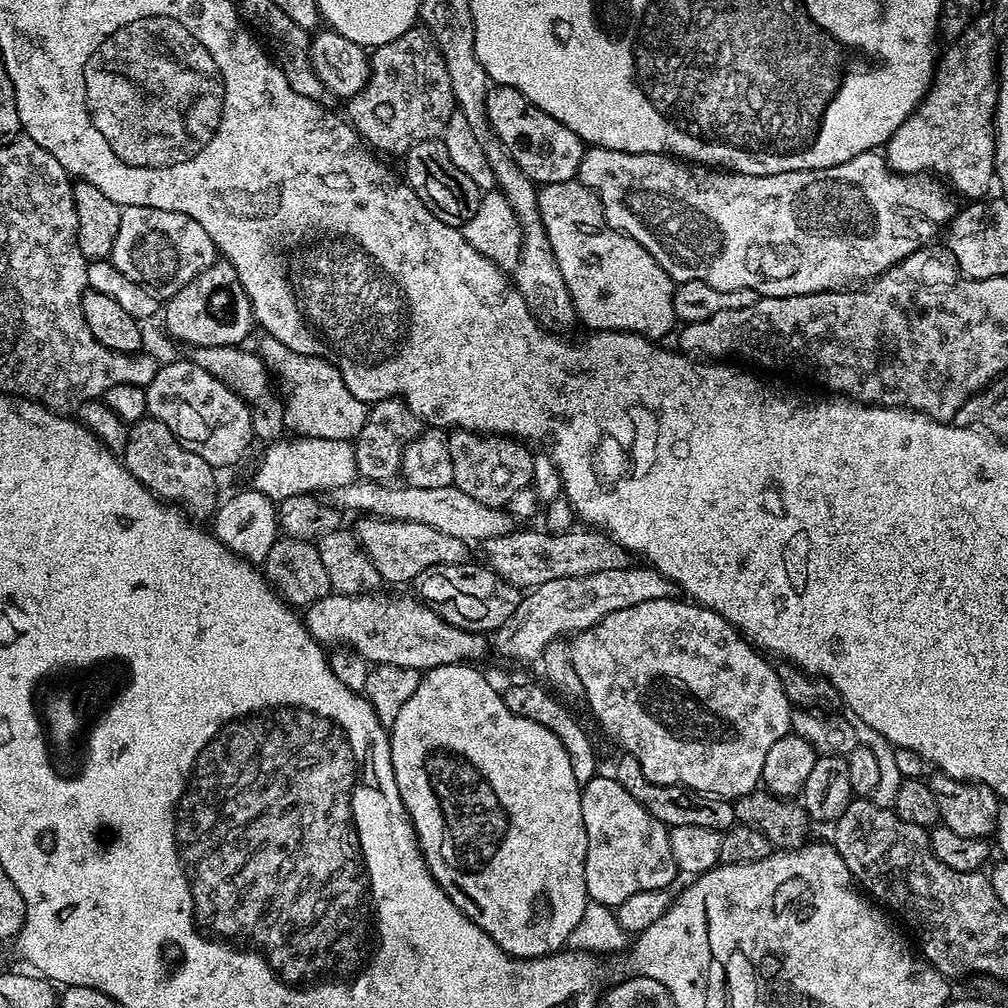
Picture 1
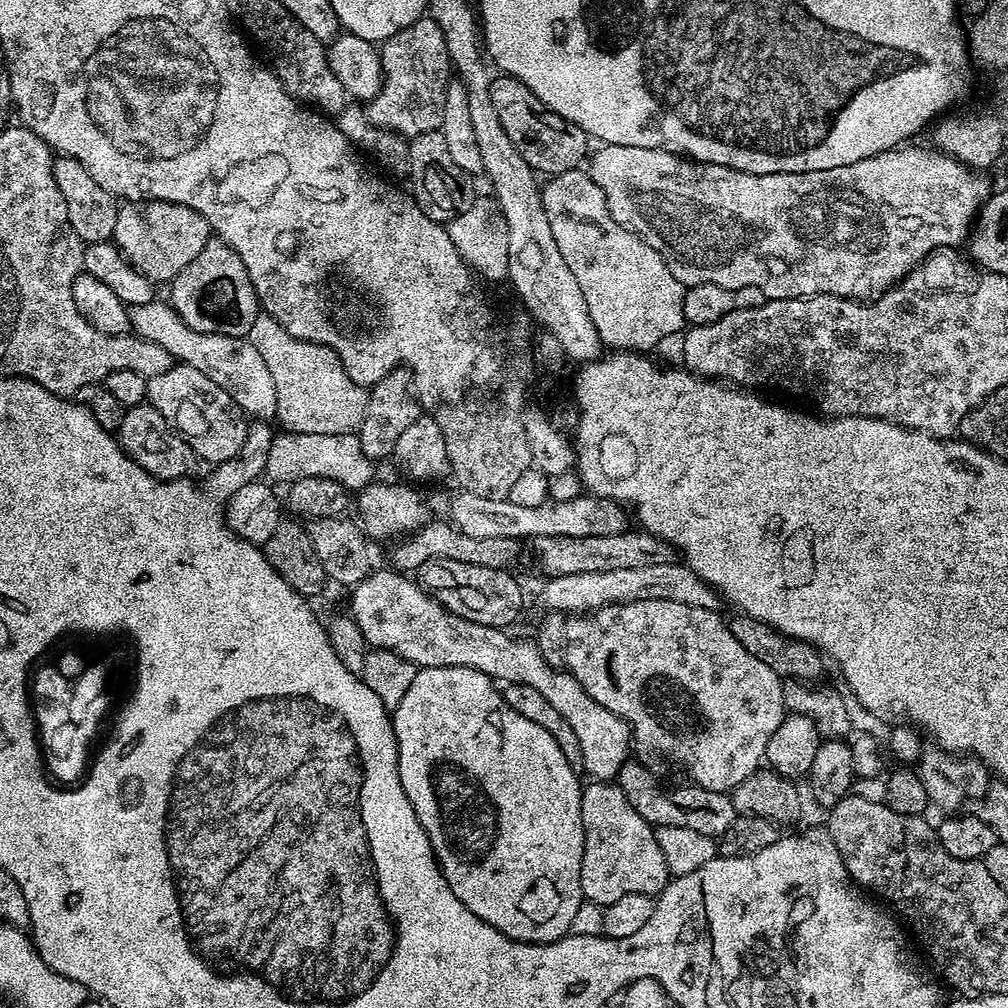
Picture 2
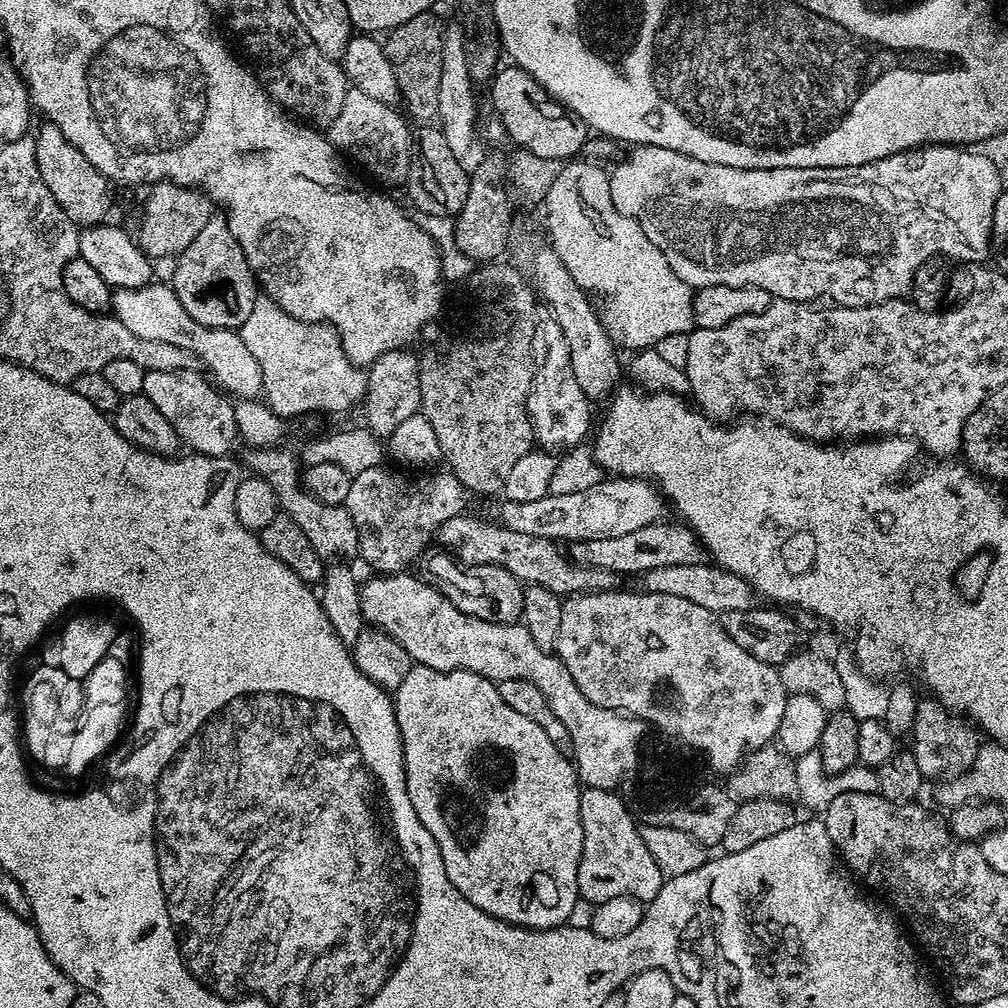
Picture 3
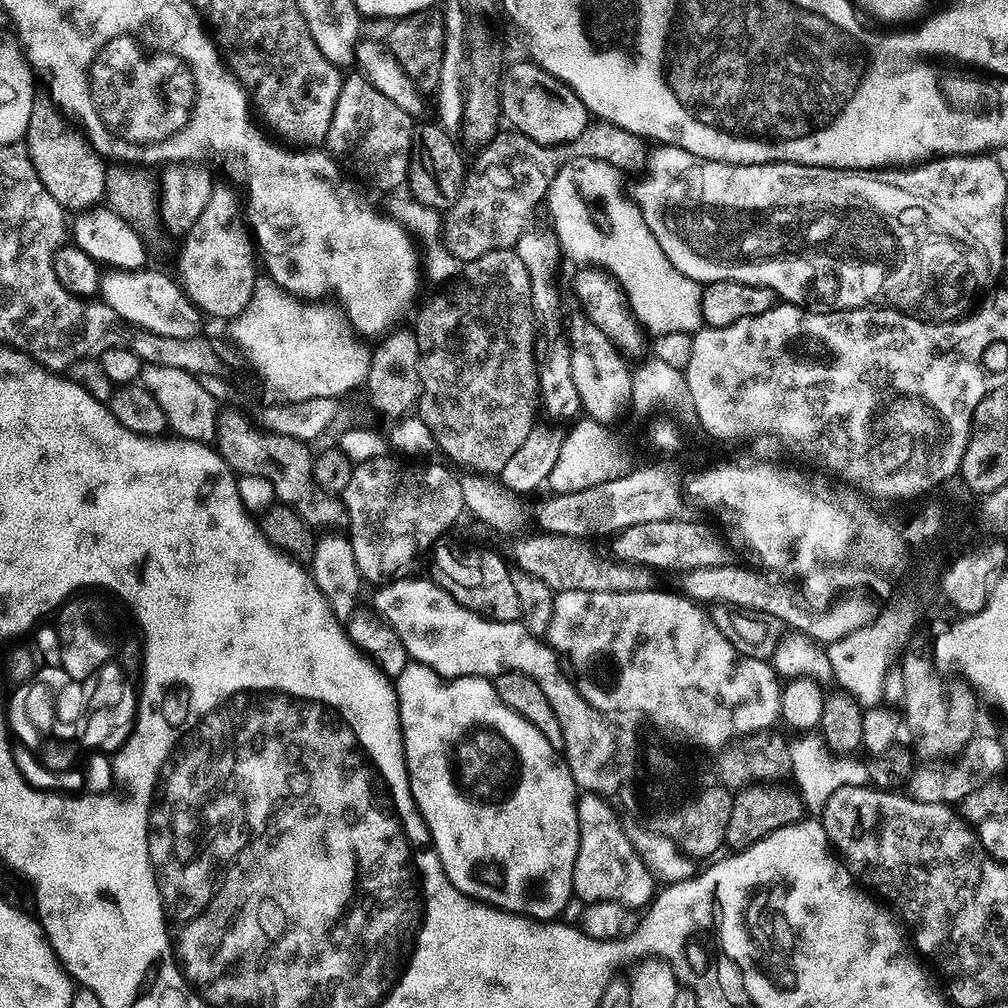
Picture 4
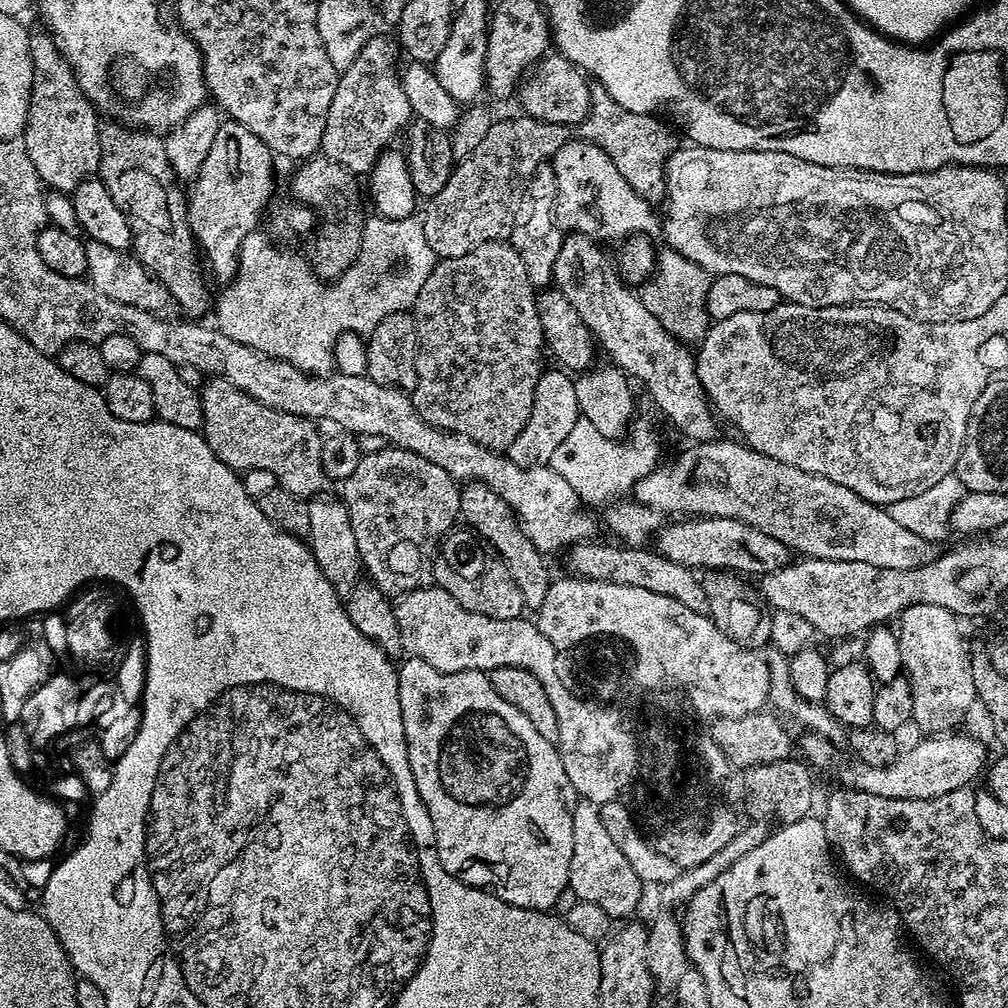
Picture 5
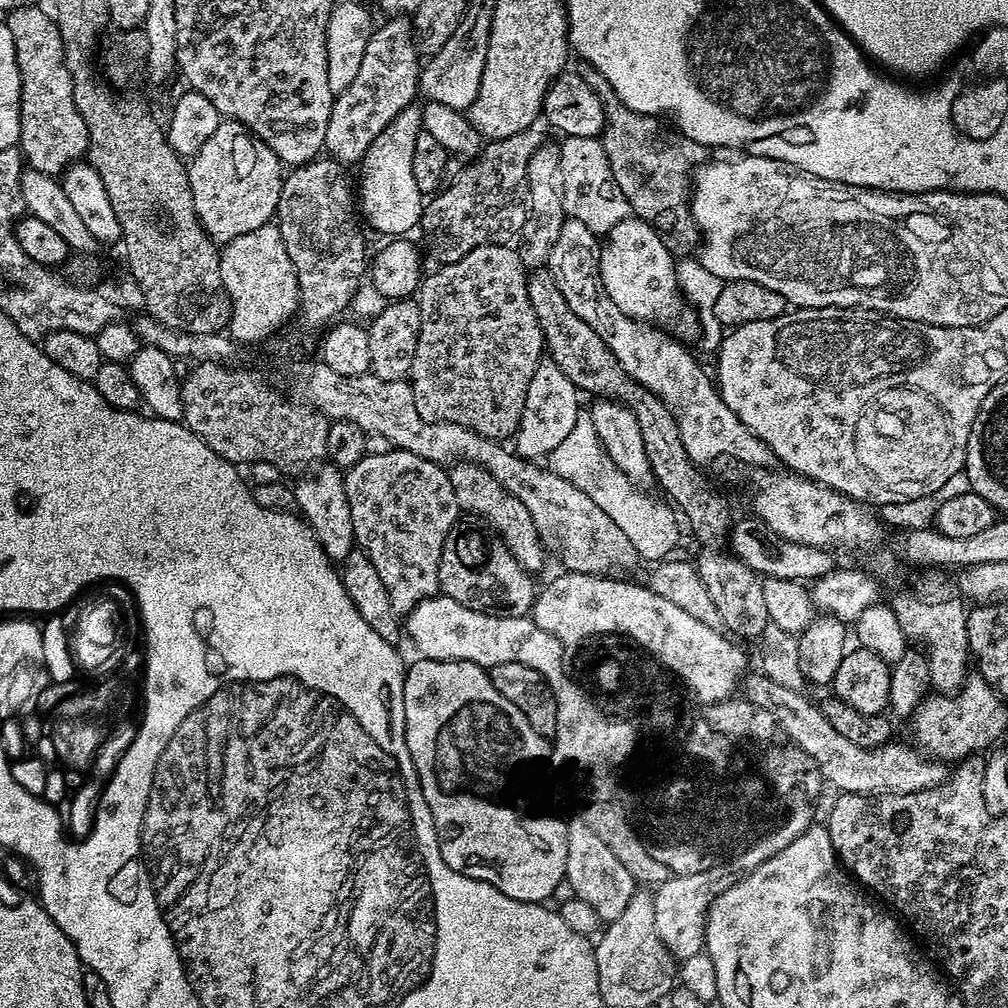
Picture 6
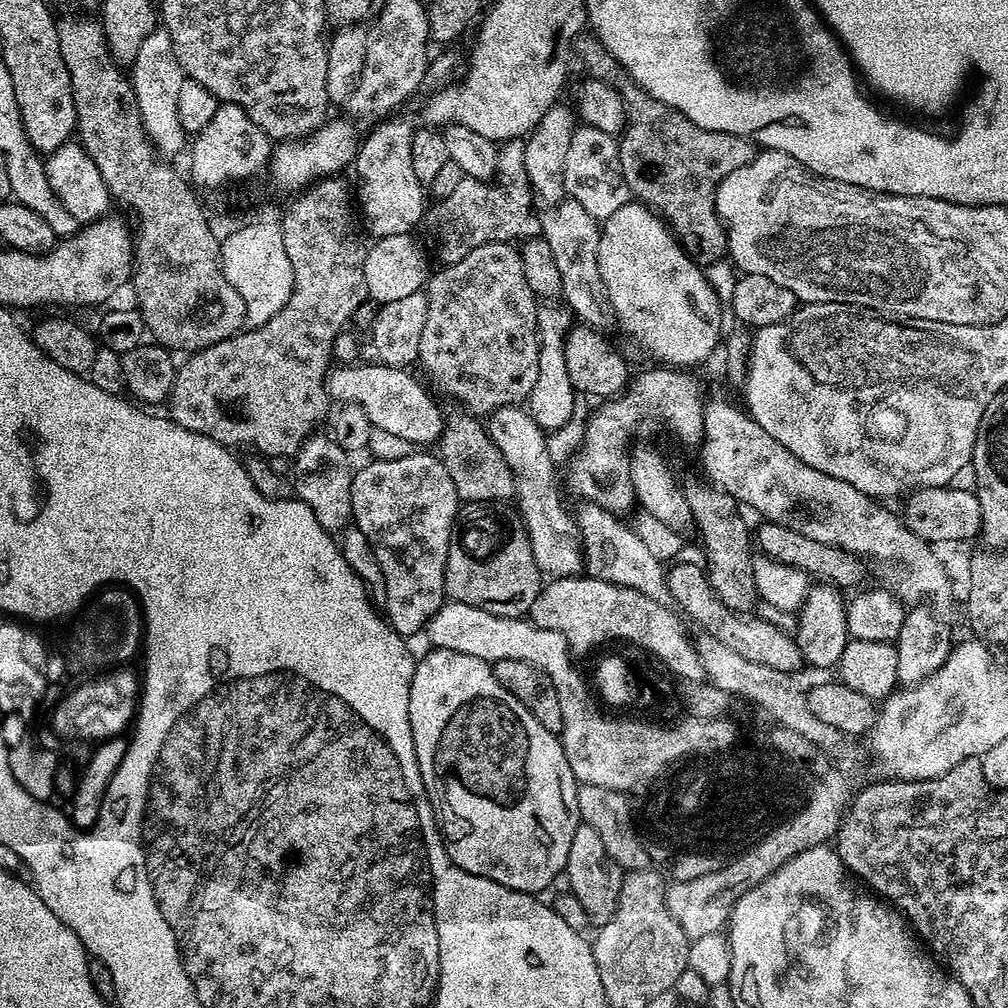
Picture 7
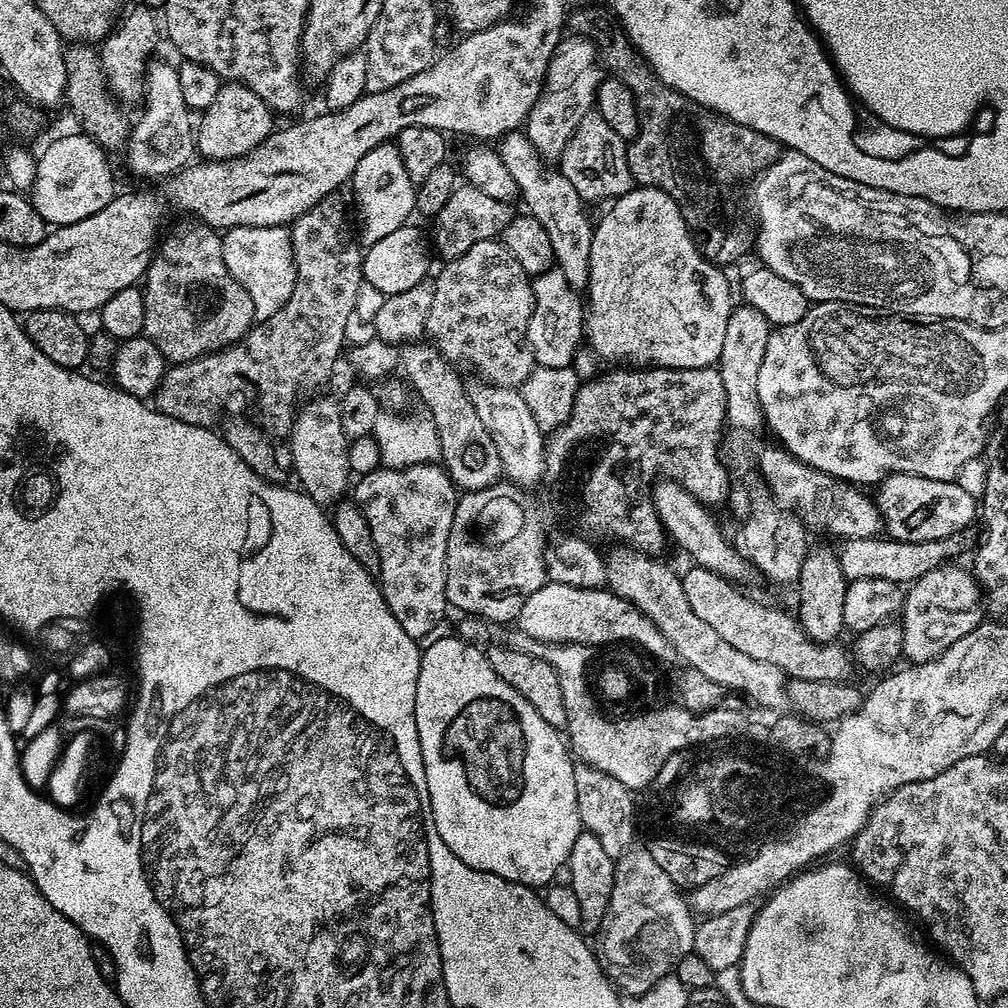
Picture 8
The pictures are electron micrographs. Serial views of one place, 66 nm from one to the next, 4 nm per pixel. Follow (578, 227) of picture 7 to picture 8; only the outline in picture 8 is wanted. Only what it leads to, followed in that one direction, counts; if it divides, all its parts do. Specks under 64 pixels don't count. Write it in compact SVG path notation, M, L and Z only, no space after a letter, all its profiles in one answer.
M517 130L507 132L499 141L498 151L502 162L505 163L510 175L514 178L519 188L519 195L524 200L527 211L538 222L542 222L542 226L546 230L546 234L550 234L550 246L554 246L554 264L559 268L562 274L566 274L566 282L570 282L570 286L577 290L584 290L588 287L588 279L590 278L590 242L592 241L593 221L588 221L588 216L584 213L586 201L584 197L578 194L578 190L574 190L574 186L568 181L558 170L547 172L546 164L541 159L538 150L531 144L530 138L523 131Z

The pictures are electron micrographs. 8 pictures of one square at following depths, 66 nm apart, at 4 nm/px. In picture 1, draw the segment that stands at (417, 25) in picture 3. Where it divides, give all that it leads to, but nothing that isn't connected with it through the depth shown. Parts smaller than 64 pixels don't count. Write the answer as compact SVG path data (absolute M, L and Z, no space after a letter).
M423 26L406 30L394 42L371 49L366 86L358 94L347 97L346 104L348 123L365 144L380 154L407 154L418 142L443 137L446 122L457 111L450 74L446 74L446 62L442 62L442 50L438 50L434 38Z

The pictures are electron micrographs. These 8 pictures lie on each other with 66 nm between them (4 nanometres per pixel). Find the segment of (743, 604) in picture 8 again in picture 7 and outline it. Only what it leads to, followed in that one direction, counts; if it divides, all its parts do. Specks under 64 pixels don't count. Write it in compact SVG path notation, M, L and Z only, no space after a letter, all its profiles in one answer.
M683 560L673 563L667 569L668 596L671 603L689 621L692 619L700 627L701 633L718 638L718 642L725 643L743 658L750 659L751 662L762 663L763 666L770 666L773 670L794 672L801 667L800 651L796 647L795 639L789 633L787 636L778 625L771 624L768 620L759 620L756 614L732 612L710 586L707 571L701 565L699 568L698 565Z

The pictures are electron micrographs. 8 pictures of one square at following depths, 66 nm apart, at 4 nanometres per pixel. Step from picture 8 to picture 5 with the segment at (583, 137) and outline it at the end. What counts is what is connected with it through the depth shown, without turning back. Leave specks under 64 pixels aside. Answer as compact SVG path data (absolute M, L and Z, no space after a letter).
M574 140L570 144L561 143L556 155L550 160L550 171L555 176L556 205L558 209L558 220L565 229L573 233L588 236L595 242L604 240L617 240L623 242L631 237L648 234L652 227L657 227L658 216L652 213L653 205L643 200L635 190L618 174L618 166L610 162L610 158L594 142L588 144Z

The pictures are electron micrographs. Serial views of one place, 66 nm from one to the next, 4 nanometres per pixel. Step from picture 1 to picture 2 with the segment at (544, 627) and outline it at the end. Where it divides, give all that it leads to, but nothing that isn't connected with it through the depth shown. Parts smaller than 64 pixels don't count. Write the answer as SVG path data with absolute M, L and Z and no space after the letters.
M675 559L666 562L654 562L650 566L633 566L622 570L598 570L598 574L566 574L553 576L543 581L544 589L540 600L548 612L565 614L583 614L611 604L629 604L630 602L682 602L686 606L698 606L702 610L717 611L722 604L721 597L710 585L686 564Z

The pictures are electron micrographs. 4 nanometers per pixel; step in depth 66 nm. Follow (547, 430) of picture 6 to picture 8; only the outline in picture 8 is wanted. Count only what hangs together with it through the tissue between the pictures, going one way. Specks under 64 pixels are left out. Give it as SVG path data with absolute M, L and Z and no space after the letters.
M555 266L532 280L532 293L534 310L528 323L526 343L532 350L533 361L542 368L567 368L571 365L586 336L586 308L582 303L581 293L572 288L570 282L566 282L566 274L562 274Z

